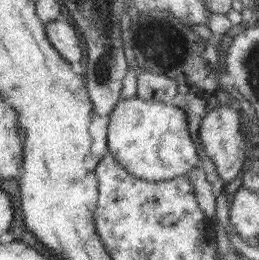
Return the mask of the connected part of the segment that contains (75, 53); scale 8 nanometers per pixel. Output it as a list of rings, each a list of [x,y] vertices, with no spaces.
[[[62,19],[45,23],[45,32],[52,47],[70,64],[82,59],[84,51],[74,27]]]

